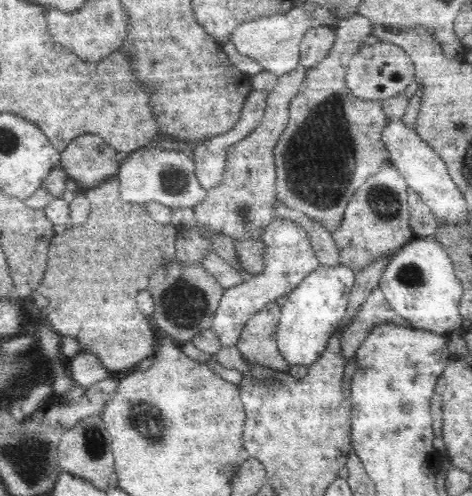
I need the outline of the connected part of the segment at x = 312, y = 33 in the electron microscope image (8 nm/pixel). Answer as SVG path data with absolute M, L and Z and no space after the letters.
M328 26L308 31L299 46L299 64L306 67L306 70L311 69L329 53L334 41L335 31Z

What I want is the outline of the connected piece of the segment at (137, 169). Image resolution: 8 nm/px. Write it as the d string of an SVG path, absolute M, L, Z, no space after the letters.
M150 146L131 151L116 177L120 181L120 197L126 202L146 206L147 202L156 201L170 209L194 208L207 196L195 172L196 164L191 156L174 149L162 150Z

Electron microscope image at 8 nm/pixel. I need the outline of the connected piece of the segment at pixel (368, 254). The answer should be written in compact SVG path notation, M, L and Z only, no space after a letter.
M390 162L356 190L346 205L339 227L332 233L342 265L350 267L355 273L360 272L376 258L392 256L414 240L409 223L408 188L407 181Z

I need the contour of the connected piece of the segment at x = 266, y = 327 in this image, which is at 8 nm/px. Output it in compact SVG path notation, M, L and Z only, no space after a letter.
M281 300L272 301L257 312L246 323L235 345L248 362L288 372L290 366L281 355L275 337L281 317L281 304Z

